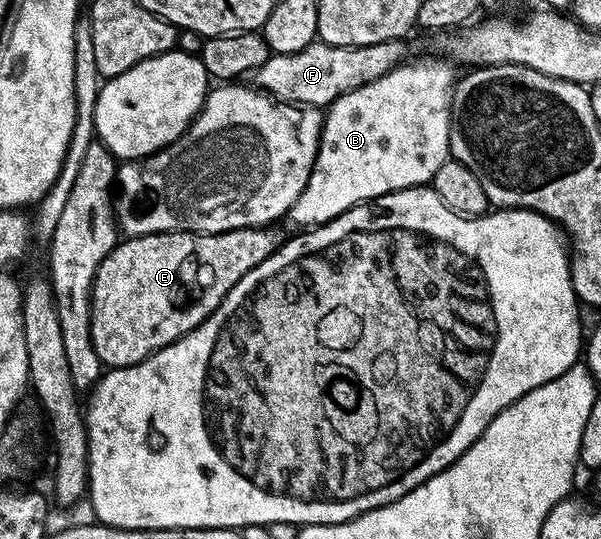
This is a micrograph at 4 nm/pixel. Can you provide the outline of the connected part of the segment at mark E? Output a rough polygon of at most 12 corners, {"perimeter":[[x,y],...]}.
{"perimeter":[[276,228],[118,240],[91,339],[126,369],[185,337]]}

